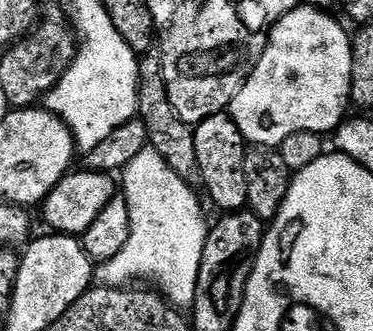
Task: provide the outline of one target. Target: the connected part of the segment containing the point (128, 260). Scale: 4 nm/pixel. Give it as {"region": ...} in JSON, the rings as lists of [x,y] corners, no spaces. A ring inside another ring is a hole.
{"region":[[[145,148],[130,160],[130,164],[122,171],[122,196],[130,212],[130,236],[126,240],[126,248],[114,256],[114,260],[101,262],[95,267],[94,278],[101,286],[127,287],[135,278],[145,278],[145,283],[151,284],[166,299],[169,307],[187,311],[194,304],[198,270],[202,264],[202,248],[206,248],[206,236],[210,226],[204,223],[204,210],[196,199],[194,191],[188,187],[188,182],[153,148]]]}

